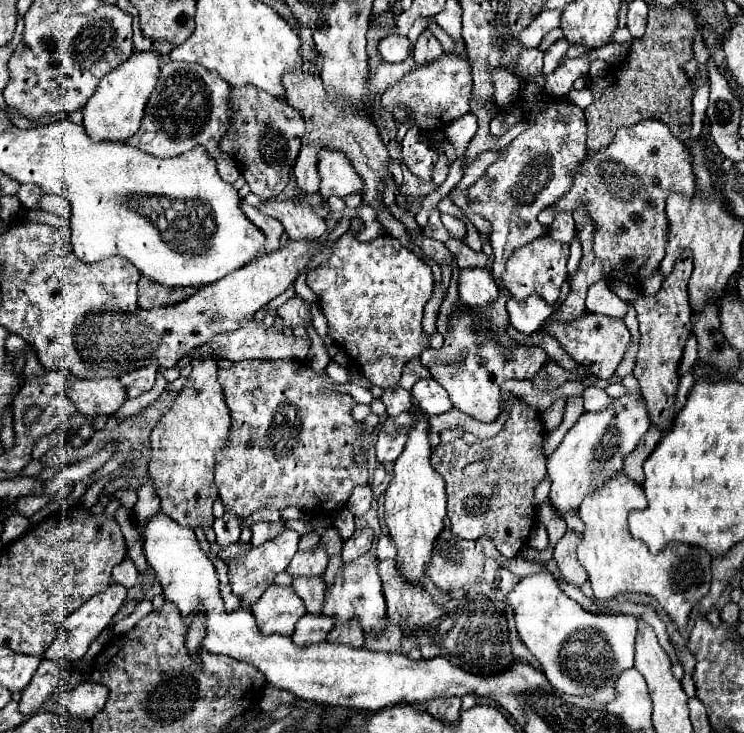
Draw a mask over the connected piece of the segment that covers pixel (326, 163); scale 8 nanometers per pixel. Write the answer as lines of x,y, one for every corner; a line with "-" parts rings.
321,149
317,155
317,171
321,177
319,193
323,199
331,195
347,197
349,193
361,191
359,175
351,169
347,157
343,153
335,153
331,149

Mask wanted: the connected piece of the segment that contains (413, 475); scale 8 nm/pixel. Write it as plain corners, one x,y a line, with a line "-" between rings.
411,407
417,415
417,423
409,433
409,441
395,461
393,479
385,493
385,523
389,527
389,539
397,549
397,569
407,583
423,585
427,577
427,567
431,563
433,543
443,531
443,517
445,517
445,481
431,469
431,445
427,437
427,417
423,411

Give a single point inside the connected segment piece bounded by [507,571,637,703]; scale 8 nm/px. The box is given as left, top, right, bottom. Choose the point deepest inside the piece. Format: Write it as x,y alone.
583,654

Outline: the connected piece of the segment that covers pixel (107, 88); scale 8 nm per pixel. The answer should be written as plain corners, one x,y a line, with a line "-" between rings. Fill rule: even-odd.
155,51
147,53
133,53
123,65
107,73
93,93
91,101
83,105
83,125
87,129
87,135
93,141
127,141
133,137
139,129
139,121
143,119
145,101
155,89
159,79
159,55

